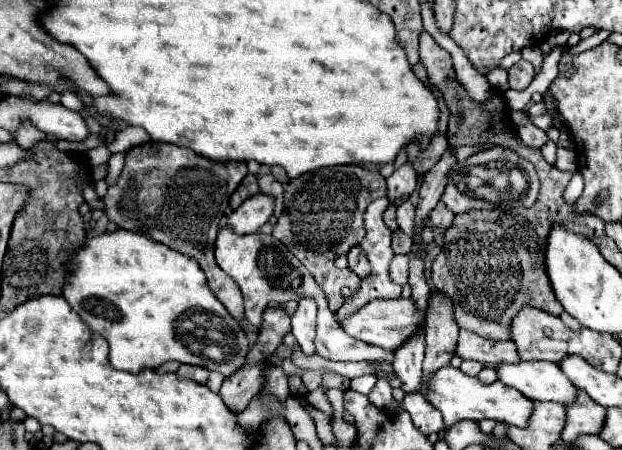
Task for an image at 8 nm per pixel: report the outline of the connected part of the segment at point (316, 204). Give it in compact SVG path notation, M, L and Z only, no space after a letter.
M356 164L320 168L298 178L288 178L282 166L274 166L272 174L284 184L286 206L284 216L278 218L272 236L278 238L288 250L292 250L292 254L310 270L318 286L324 290L330 310L336 312L344 302L342 288L356 288L360 278L354 278L350 268L336 268L332 260L360 244L364 238L364 210L372 200L388 194L386 178L380 174L380 170L366 170Z

